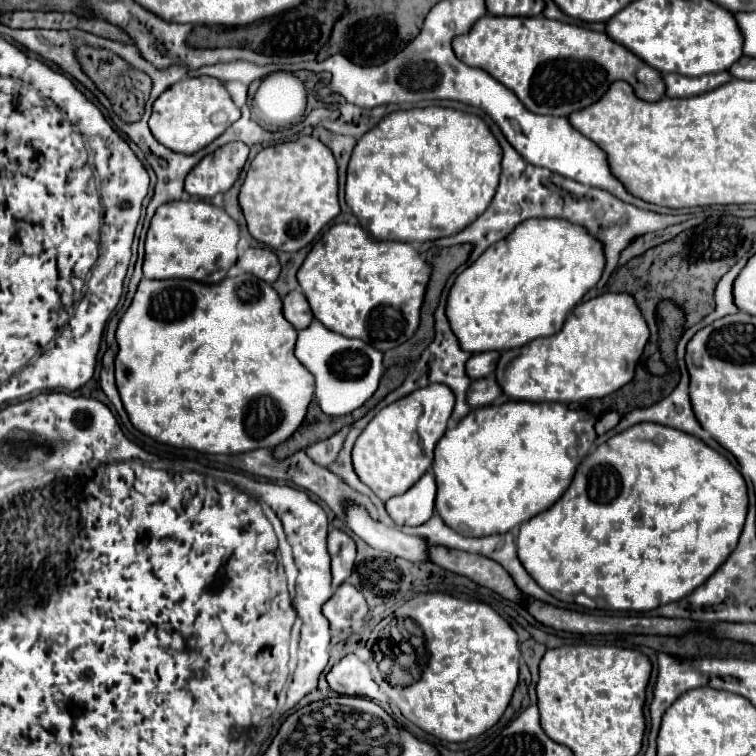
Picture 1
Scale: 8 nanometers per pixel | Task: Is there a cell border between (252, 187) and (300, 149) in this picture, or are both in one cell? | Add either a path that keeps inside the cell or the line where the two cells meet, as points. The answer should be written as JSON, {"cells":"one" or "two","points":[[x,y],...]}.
{"cells":"one","points":[[282,174]]}

